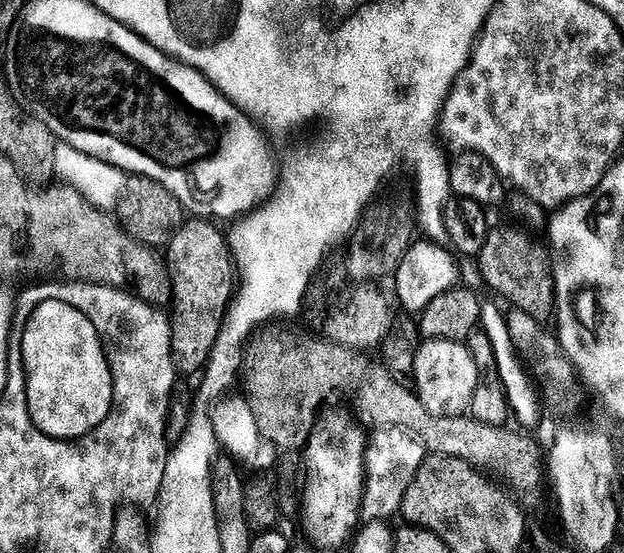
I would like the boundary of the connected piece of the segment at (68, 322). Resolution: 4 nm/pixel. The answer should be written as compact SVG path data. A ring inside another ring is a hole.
M42 300L37 305L40 307L42 322L48 326L48 336L62 346L62 350L66 352L64 360L70 362L20 362L21 369L26 373L24 399L34 426L41 433L53 438L82 440L78 438L84 437L85 434L94 434L98 425L111 415L116 406L113 372L110 369L108 353L106 354L105 348L102 347L103 335L81 309L68 303Z

